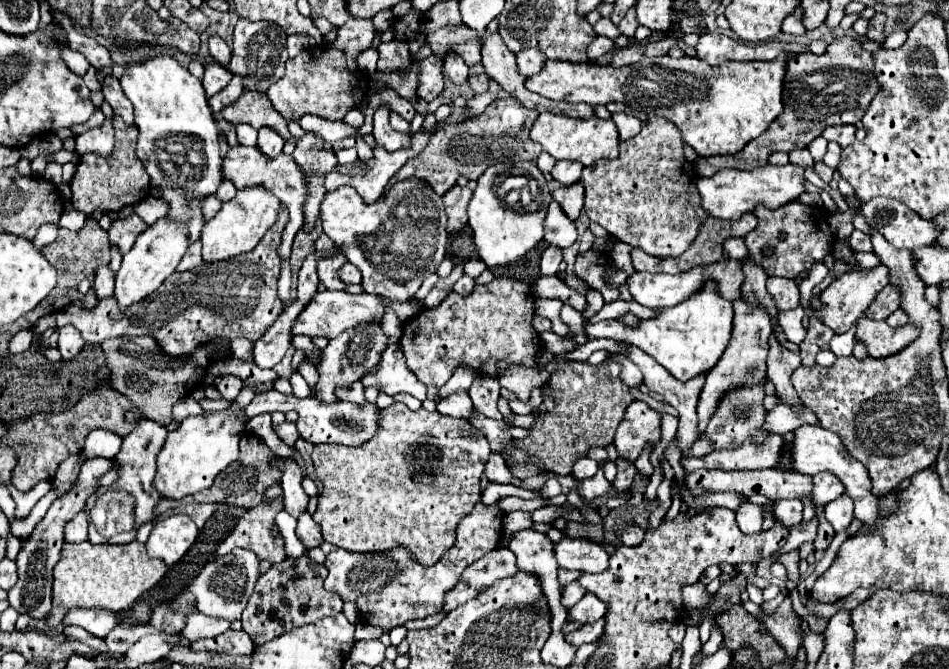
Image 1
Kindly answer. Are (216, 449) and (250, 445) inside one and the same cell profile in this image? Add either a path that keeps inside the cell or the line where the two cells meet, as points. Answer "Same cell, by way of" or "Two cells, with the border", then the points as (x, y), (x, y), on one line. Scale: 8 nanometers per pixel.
Two cells, with the border (179, 500), (210, 488), (215, 478), (224, 469), (229, 468), (234, 461), (238, 460), (239, 444), (247, 432)

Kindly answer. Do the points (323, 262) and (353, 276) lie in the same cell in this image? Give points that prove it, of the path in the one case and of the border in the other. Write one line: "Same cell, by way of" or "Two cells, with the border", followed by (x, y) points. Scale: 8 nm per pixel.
Two cells, with the border (345, 284), (338, 277), (338, 269), (341, 269), (342, 265), (344, 265), (344, 263), (347, 262)

